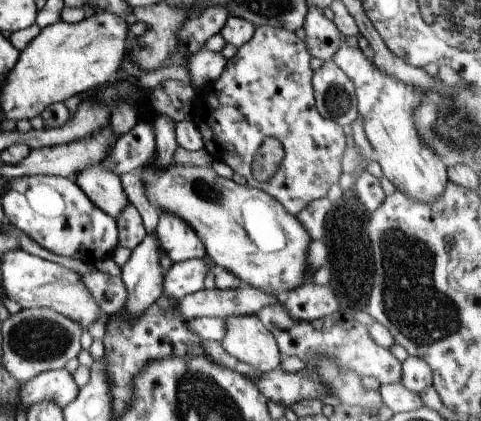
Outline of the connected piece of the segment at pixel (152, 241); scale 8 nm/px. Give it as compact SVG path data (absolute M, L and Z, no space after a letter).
M146 233L140 245L131 250L126 265L121 267L121 278L128 291L124 315L140 317L163 295L164 274L160 265L161 246L156 233Z

